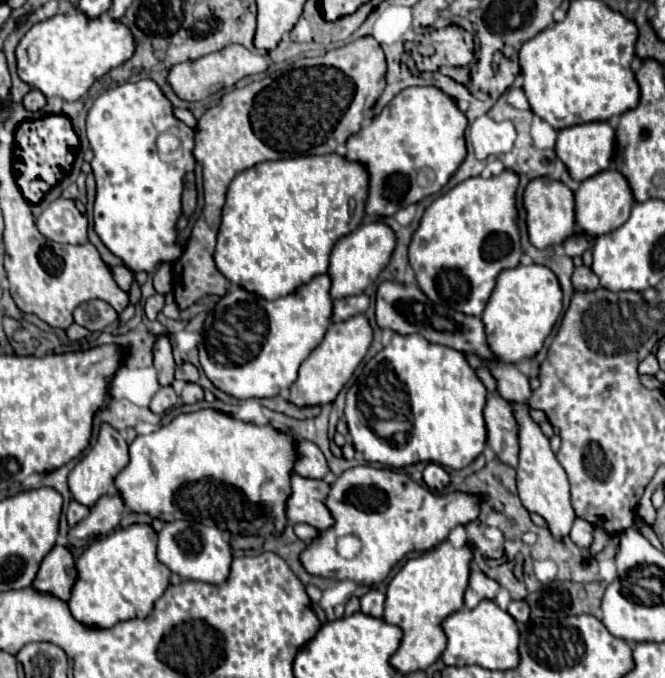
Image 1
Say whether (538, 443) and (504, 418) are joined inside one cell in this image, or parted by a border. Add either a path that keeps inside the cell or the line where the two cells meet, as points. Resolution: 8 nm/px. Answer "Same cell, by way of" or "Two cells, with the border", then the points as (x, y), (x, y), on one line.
Two cells, with the border (511, 402), (512, 409), (514, 412), (514, 419), (516, 419), (518, 424), (518, 441), (520, 446), (519, 465), (516, 468)

